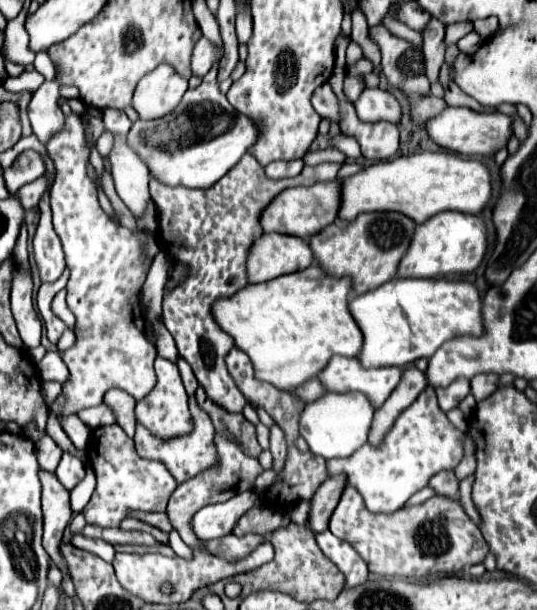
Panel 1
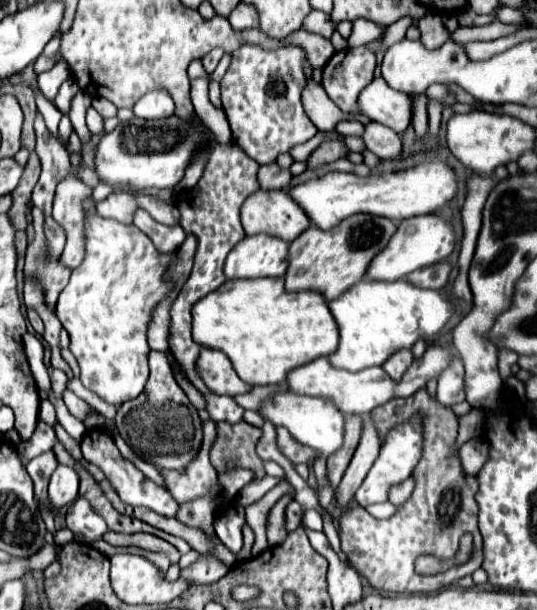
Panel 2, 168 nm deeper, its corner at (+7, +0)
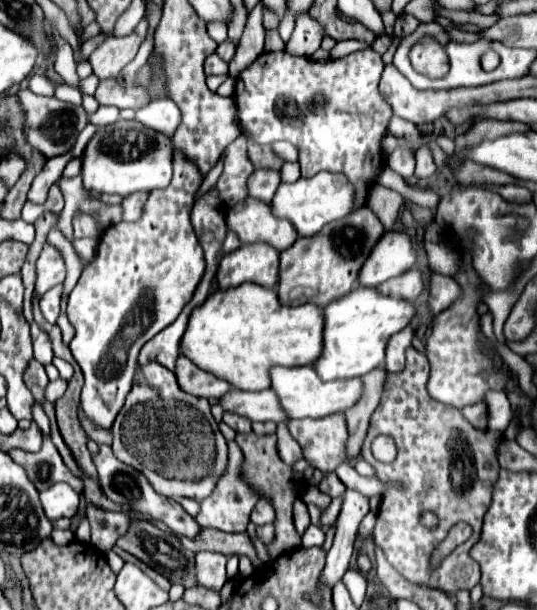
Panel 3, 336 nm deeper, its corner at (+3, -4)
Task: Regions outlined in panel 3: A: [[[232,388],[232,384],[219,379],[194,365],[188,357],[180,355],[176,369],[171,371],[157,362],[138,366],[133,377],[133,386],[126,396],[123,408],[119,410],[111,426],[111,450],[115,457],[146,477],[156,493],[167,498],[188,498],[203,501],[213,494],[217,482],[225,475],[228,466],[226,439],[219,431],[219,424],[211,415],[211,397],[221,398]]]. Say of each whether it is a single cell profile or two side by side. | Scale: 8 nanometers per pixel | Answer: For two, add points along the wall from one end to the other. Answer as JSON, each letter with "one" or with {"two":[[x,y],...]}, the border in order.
{"A":{"two":[[174,371],[174,377],[181,389],[189,394],[208,399]]}}

